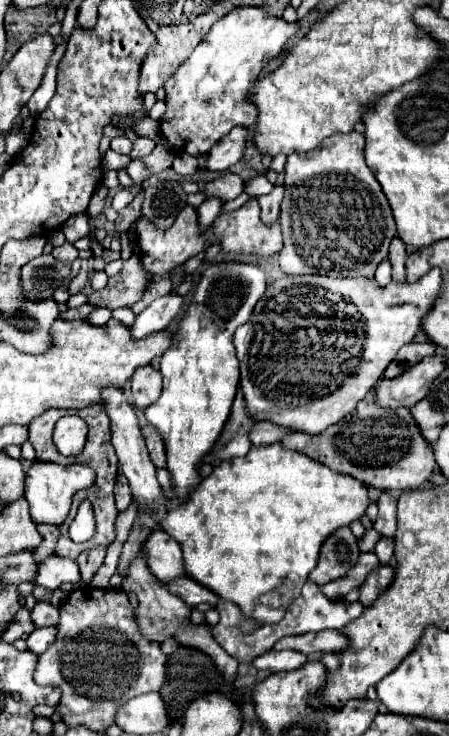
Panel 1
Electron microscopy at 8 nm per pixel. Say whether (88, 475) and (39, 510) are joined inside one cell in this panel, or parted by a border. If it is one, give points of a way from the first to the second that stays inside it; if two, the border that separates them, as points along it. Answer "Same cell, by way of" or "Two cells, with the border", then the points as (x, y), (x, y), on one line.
Same cell, by way of (62, 499), (58, 514)

